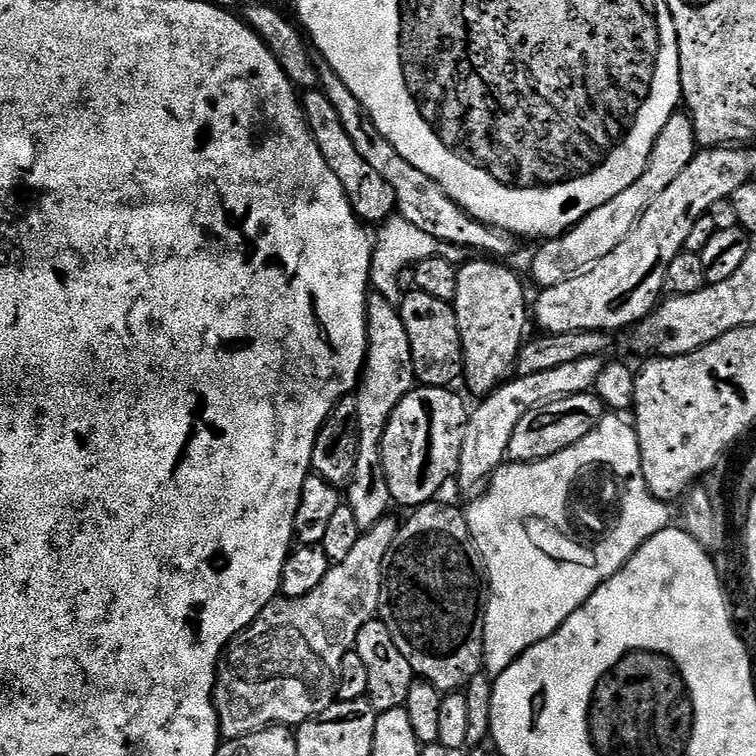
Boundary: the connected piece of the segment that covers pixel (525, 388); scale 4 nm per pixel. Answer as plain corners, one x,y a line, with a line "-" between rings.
599,356
578,358
574,362
554,366
552,370
542,370
541,373
529,376
516,376
501,384
495,392
483,397
477,403
480,405
471,409
464,431
458,480
468,488
474,487
475,484
483,485
492,473
505,463
510,434
514,434
514,426
518,426
522,414
548,400
557,400
560,396
593,391
600,384
600,374
604,365
605,361

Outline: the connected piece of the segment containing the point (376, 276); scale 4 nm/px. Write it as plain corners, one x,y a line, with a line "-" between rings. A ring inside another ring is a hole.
392,214
388,216
374,232
371,287
388,300
399,301
402,296
400,275
408,267
409,271
413,266
422,263
423,260
431,256
444,257
451,264
459,266
468,262
470,252
469,249
458,244
442,242
438,238
430,238
430,234
418,230
418,226
414,226
414,222
406,222
406,218
402,215

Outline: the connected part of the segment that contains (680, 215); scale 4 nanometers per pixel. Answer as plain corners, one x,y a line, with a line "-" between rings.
740,146
697,151
690,166
686,166
686,170
654,198
622,246
610,250
606,258
591,268
539,293
536,308
534,304
535,323
537,320
545,333
566,334
627,329
643,320
664,292
666,266
674,262
679,252
685,251
684,243
690,238
690,230
694,230
694,222
698,217
708,215
714,202
729,199
738,186
749,183
752,164
744,151

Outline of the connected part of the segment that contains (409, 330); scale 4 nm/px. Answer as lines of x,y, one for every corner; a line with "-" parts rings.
412,290
407,296
408,293
399,301
398,307
402,322
406,326
406,334
410,334
410,350
417,381
429,388
447,388
455,385
455,380
459,381
464,374
464,347
458,330
455,307
447,300
434,298
433,295
419,290

